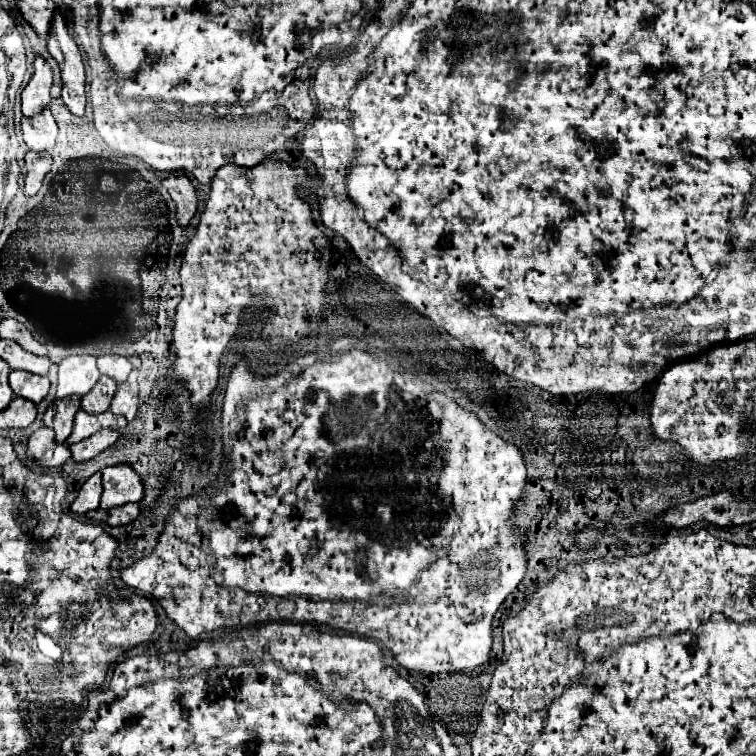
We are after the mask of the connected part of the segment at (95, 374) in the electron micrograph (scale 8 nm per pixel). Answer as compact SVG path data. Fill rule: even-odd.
M76 354L76 356L68 356L60 362L58 368L58 398L70 396L70 394L78 394L84 396L86 392L90 392L94 388L94 384L98 382L100 372L96 368L96 358L90 354Z

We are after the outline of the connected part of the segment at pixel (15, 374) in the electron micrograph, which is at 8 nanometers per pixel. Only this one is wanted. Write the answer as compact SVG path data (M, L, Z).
M12 370L10 372L10 388L16 396L26 398L34 404L38 404L50 388L50 382L46 376L38 376L38 374L30 374L30 372L20 372L20 370Z

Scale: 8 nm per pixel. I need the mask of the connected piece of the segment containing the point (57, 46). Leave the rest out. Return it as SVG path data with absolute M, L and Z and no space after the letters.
M54 16L52 30L48 36L48 52L58 62L62 72L62 100L74 116L84 116L86 108L86 86L84 86L84 64L80 50L72 36L66 32L66 22L62 16Z

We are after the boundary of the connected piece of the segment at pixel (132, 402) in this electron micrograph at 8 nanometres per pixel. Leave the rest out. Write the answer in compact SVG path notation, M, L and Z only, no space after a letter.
M132 370L128 380L118 384L116 396L114 396L112 406L110 406L110 412L122 414L128 422L132 422L136 418L136 412L138 412L138 382L136 382L136 376L138 376L138 370Z

